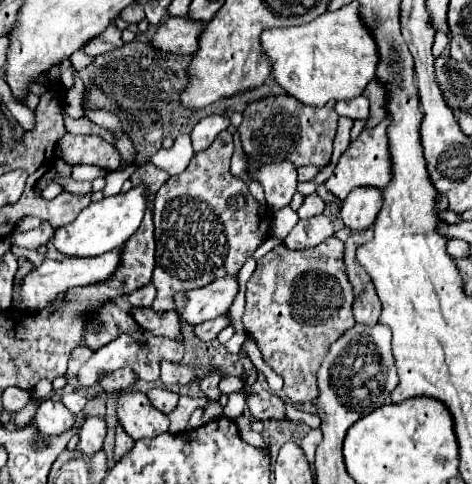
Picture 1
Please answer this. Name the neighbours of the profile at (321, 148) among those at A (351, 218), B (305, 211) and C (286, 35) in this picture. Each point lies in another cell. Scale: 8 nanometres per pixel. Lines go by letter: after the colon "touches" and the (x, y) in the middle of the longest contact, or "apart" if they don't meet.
A: apart
B: apart
C: touches (309, 104)

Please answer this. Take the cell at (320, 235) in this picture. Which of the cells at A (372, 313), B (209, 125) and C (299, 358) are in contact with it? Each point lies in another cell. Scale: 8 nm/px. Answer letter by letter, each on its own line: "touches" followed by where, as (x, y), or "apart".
A: apart
B: apart
C: touches (306, 248)

